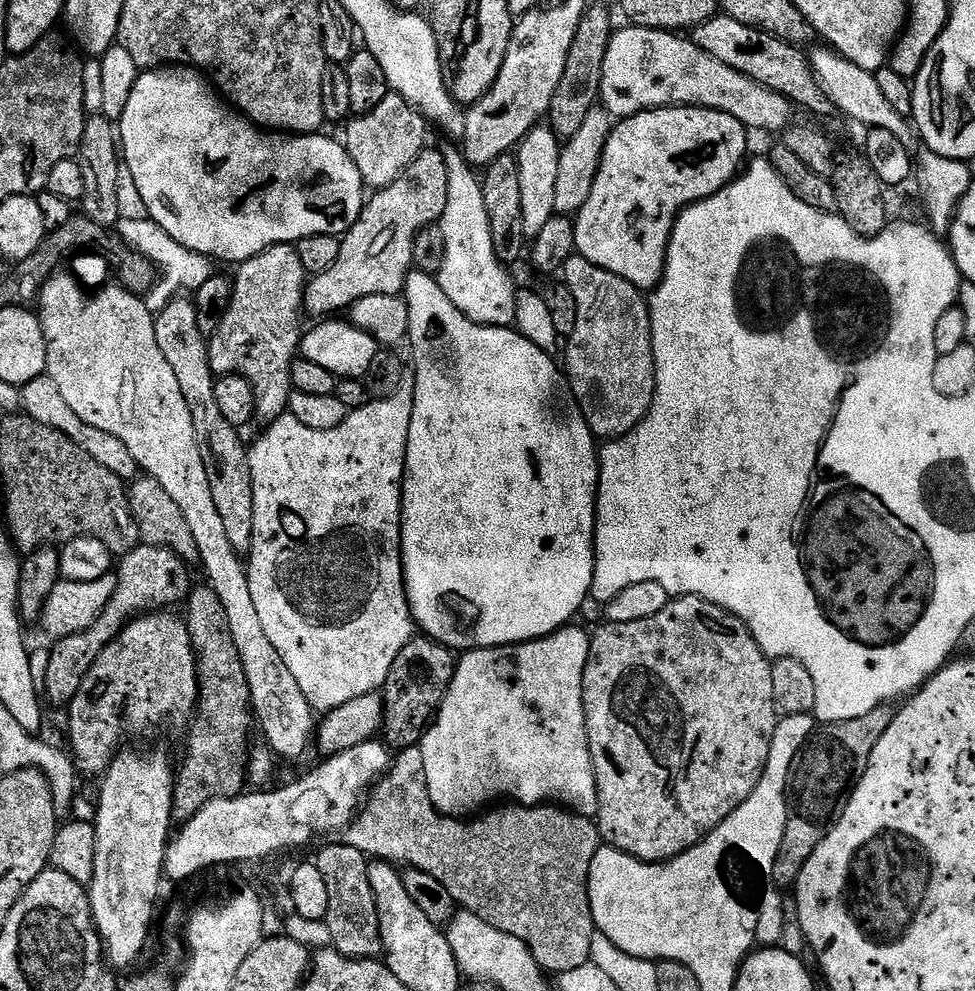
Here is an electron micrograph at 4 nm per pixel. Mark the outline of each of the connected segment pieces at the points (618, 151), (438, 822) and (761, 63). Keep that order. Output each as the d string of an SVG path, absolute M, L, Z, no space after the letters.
M650 108L637 116L623 117L608 135L590 196L575 213L576 252L594 262L594 266L602 266L602 270L626 278L635 288L655 289L664 277L668 243L677 216L689 204L713 196L736 179L745 163L748 136L749 129L738 122L738 118L709 108Z
M419 747L405 748L397 756L400 757L397 760L395 757L391 761L388 771L376 781L374 787L369 791L360 811L356 813L356 819L344 829L342 833L343 843L355 848L355 850L364 852L368 858L379 858L397 866L417 868L426 874L430 874L430 878L438 878L438 882L442 882L442 886L446 886L446 890L450 890L450 898L454 898L457 905L463 911L478 914L478 918L482 918L482 922L490 922L490 926L494 926L506 934L514 934L521 940L530 950L532 957L538 962L538 966L543 968L545 973L559 974L561 972L569 972L570 970L578 970L578 966L589 963L592 959L590 946L592 945L592 940L598 934L596 923L590 910L590 894L588 893L590 866L594 862L594 854L602 846L597 821L587 816L580 816L577 812L563 806L529 806L515 802L508 802L503 806L493 807L491 810L485 811L475 818L464 819L455 816L443 816L430 802L430 794L426 786L426 774L422 766L422 754Z
M717 14L698 25L690 39L718 62L744 72L754 82L782 94L797 109L805 108L816 116L833 115L830 98L826 98L822 86L818 86L809 57L797 45L788 44L757 28L742 26L742 22L734 22L734 18L723 14Z

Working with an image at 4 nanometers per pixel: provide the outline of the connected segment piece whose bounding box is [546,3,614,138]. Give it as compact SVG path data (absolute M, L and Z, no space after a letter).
M593 3L589 6L582 22L578 22L578 34L574 34L574 46L570 46L570 58L566 58L566 71L562 74L562 82L558 82L558 90L554 90L554 102L546 117L557 137L567 138L576 134L582 122L586 122L586 114L597 107L602 62L606 58L613 31L612 16L600 4Z

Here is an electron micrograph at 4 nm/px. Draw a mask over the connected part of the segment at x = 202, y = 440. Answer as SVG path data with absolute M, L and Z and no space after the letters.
M173 298L155 313L156 337L158 350L166 354L166 362L170 362L174 375L178 378L178 386L182 390L182 398L186 398L186 406L190 406L190 418L194 418L196 431L196 445L202 454L202 462L206 466L206 478L210 478L210 494L214 497L214 507L222 518L230 546L241 554L252 550L254 538L254 486L250 478L250 462L248 461L248 448L240 441L241 433L230 422L226 422L220 413L218 402L214 399L214 386L216 380L210 362L208 361L208 340L198 330L198 316L196 305L191 299Z

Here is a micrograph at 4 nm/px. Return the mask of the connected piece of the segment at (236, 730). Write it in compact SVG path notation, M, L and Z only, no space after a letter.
M207 586L193 587L186 607L186 640L196 656L200 697L196 699L196 711L187 729L188 749L184 752L184 765L181 768L179 765L174 776L172 818L176 822L190 819L206 802L239 796L245 791L250 751L248 727L254 724L246 670L242 670L242 658L238 658L238 646L234 646L230 621L226 619L226 609L222 607L218 594Z

